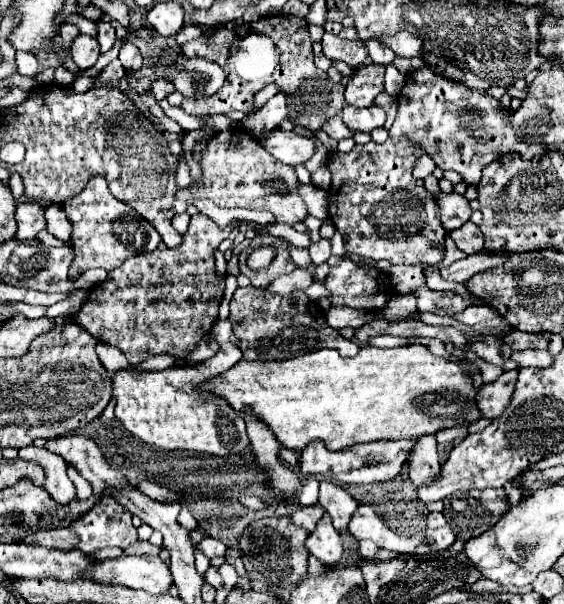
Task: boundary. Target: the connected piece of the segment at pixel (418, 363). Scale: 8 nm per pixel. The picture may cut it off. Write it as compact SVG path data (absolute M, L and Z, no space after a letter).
M420 344L398 348L362 346L354 358L342 358L338 350L322 348L280 362L240 360L226 374L210 380L202 388L220 394L238 414L250 408L254 416L272 428L280 444L292 450L302 450L312 440L322 440L328 450L344 450L376 440L418 440L424 434L436 434L454 424L468 426L480 420L480 410L476 410L478 390L472 386L468 372L456 362L430 354Z

